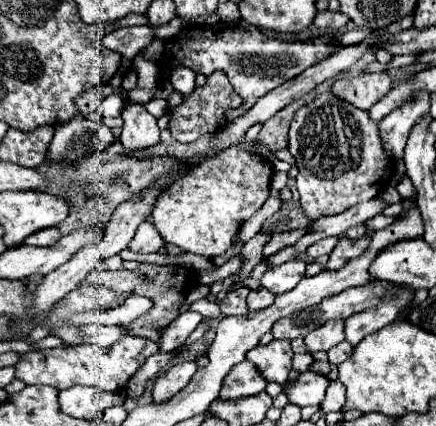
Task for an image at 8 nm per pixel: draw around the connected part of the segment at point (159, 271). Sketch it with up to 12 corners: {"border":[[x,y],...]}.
{"border":[[182,265],[92,271],[84,283],[152,299],[152,311],[124,325],[160,341],[198,283]]}

